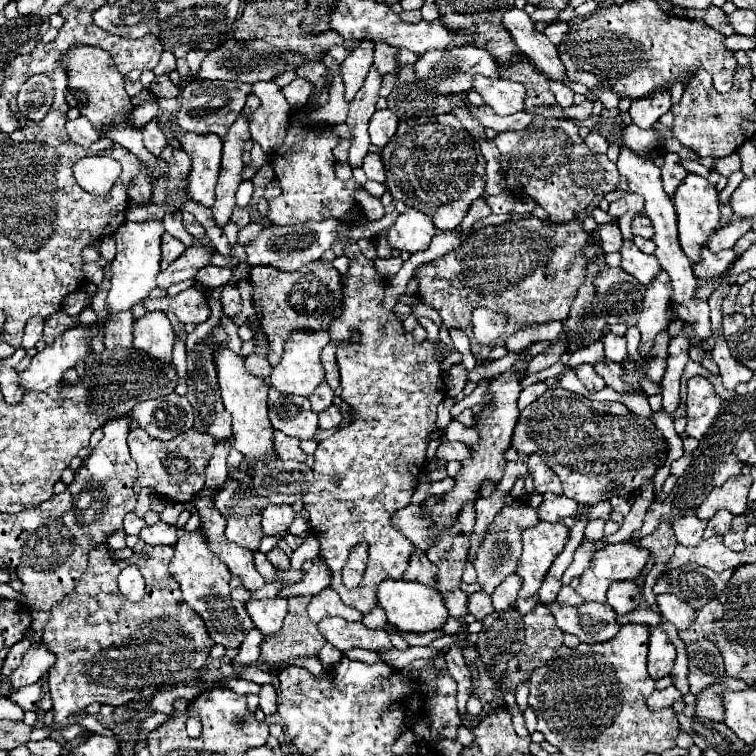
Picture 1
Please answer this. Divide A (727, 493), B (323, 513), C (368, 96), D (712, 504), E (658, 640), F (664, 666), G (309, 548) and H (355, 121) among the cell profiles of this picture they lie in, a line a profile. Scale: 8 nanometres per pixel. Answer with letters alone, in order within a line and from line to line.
A D
B
C H
E F
G

